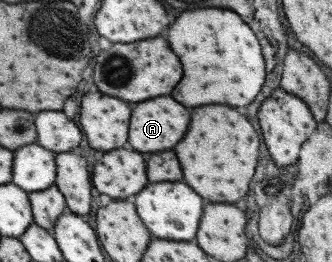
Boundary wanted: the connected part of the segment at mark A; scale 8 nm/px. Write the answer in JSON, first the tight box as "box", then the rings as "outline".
{"box":[127,96,189,152],"outline":[[[159,96],[153,100],[145,100],[141,104],[135,104],[131,110],[127,144],[131,146],[131,150],[137,152],[161,152],[173,148],[181,140],[181,136],[187,130],[187,124],[189,124],[189,110],[177,104],[173,98]]]}

